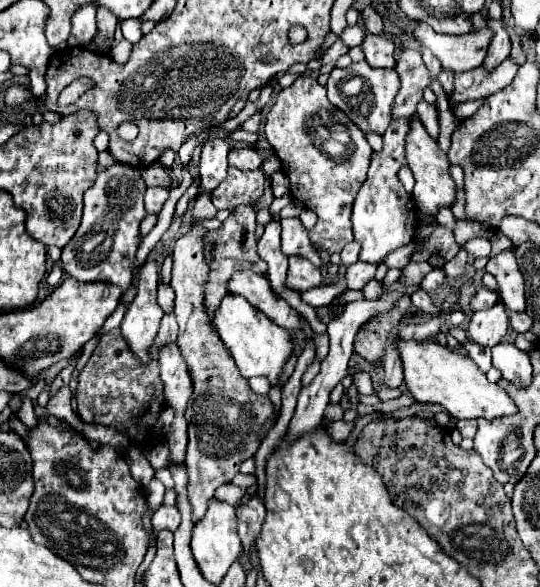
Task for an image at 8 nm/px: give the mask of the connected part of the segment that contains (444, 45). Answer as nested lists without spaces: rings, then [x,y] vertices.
[[[418,23],[418,45],[430,49],[444,71],[462,73],[480,67],[486,57],[486,47],[490,43],[490,31],[482,29],[468,35],[440,35],[432,31],[426,23]]]

